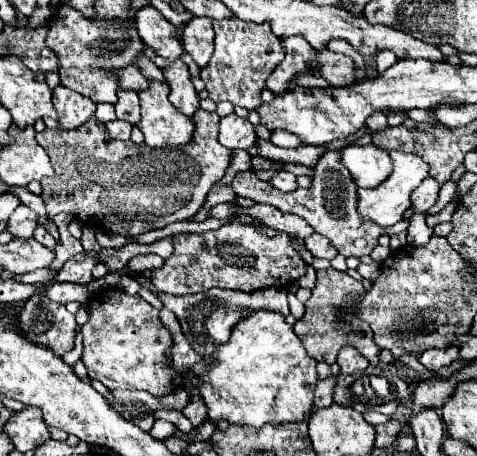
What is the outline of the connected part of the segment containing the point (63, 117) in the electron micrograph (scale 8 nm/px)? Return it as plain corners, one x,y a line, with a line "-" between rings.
58,85
52,91
52,101
58,111
58,119
44,119
50,129
76,129
84,125
94,115
94,103
88,97
82,97
76,91
68,91
68,87

